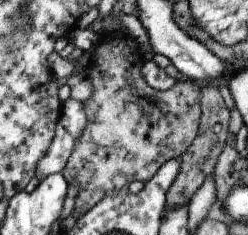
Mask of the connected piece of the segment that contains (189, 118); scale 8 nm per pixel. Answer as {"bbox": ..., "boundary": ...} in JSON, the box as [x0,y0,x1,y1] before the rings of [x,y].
{"bbox":[61,27,201,213],"boundary":[[[116,27],[109,32],[102,30],[86,54],[90,57],[82,72],[93,87],[92,96],[82,102],[87,123],[61,171],[67,184],[72,181],[72,185],[77,187],[73,208],[80,213],[88,212],[104,197],[114,196],[125,183],[149,181],[166,161],[178,160],[196,136],[201,115],[200,84],[178,78],[166,91],[157,91],[146,85],[140,74],[144,59],[130,34],[121,33]]]}

